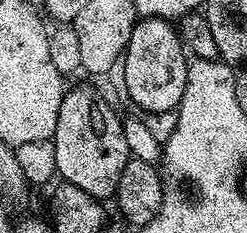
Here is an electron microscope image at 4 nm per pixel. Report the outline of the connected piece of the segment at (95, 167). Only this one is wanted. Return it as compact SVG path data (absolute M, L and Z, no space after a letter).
M75 86L71 90L70 87L61 100L61 112L57 112L57 128L53 139L58 177L81 188L81 192L89 192L89 196L100 200L110 199L129 157L125 144L127 133L109 103L83 103L82 88Z

